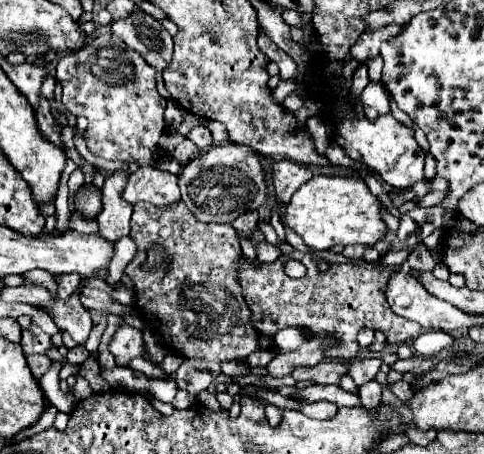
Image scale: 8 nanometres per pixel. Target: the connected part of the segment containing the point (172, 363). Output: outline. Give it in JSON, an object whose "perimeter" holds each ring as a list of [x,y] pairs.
{"perimeter":[[[169,352],[162,362],[162,367],[165,373],[173,374],[176,372],[182,362],[183,357],[175,352]]]}

